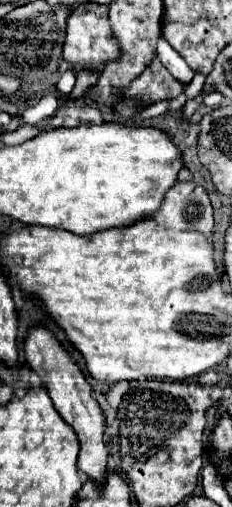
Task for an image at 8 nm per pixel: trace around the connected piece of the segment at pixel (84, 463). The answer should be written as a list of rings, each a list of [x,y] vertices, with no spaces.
[[[37,323],[27,331],[23,351],[25,351],[27,365],[39,373],[43,385],[47,387],[55,409],[75,429],[75,433],[79,437],[81,453],[79,453],[77,467],[89,479],[101,483],[103,477],[105,477],[105,471],[107,471],[107,449],[105,449],[105,441],[103,441],[105,417],[103,417],[103,411],[101,411],[99,403],[91,397],[91,385],[87,383],[85,373],[73,361],[71,353],[67,353],[67,349],[61,345],[57,335],[49,327],[45,327],[43,323]]]

